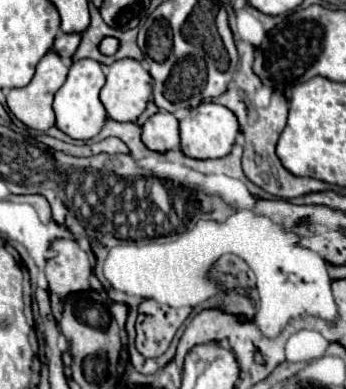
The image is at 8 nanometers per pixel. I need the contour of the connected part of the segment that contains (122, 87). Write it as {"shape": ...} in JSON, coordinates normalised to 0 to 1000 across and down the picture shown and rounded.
{"shape":[[[344,152],[309,177],[292,265],[332,311],[396,311],[436,249],[436,193],[390,152]]]}

